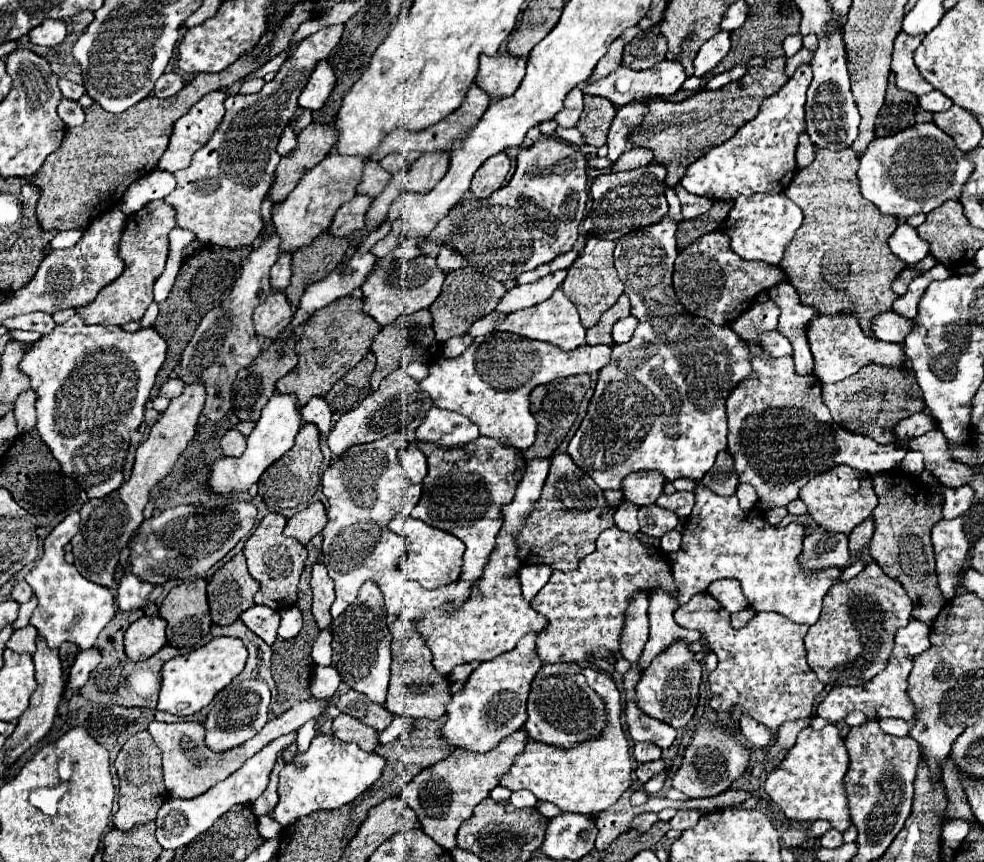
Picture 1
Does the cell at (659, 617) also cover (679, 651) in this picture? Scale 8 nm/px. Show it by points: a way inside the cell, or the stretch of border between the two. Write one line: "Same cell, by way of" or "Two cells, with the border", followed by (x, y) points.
Two cells, with the border (642, 672), (658, 654), (661, 654), (676, 640), (684, 639), (691, 644)

